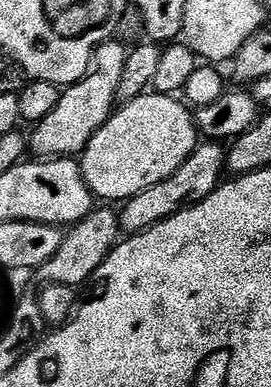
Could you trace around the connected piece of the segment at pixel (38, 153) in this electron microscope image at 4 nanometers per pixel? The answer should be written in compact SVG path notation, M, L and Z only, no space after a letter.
M114 38L104 40L97 47L97 51L93 54L93 61L89 63L89 72L82 78L78 84L68 85L62 91L59 98L59 106L55 106L55 110L51 110L51 114L47 114L47 118L43 118L35 125L32 125L30 135L27 140L28 147L31 149L32 155L37 158L77 158L85 151L85 147L91 142L91 138L95 138L95 134L104 124L109 121L110 116L115 111L115 105L118 103L117 91L119 90L119 78L123 78L123 66L125 65L125 57L127 55L126 45L120 40Z

